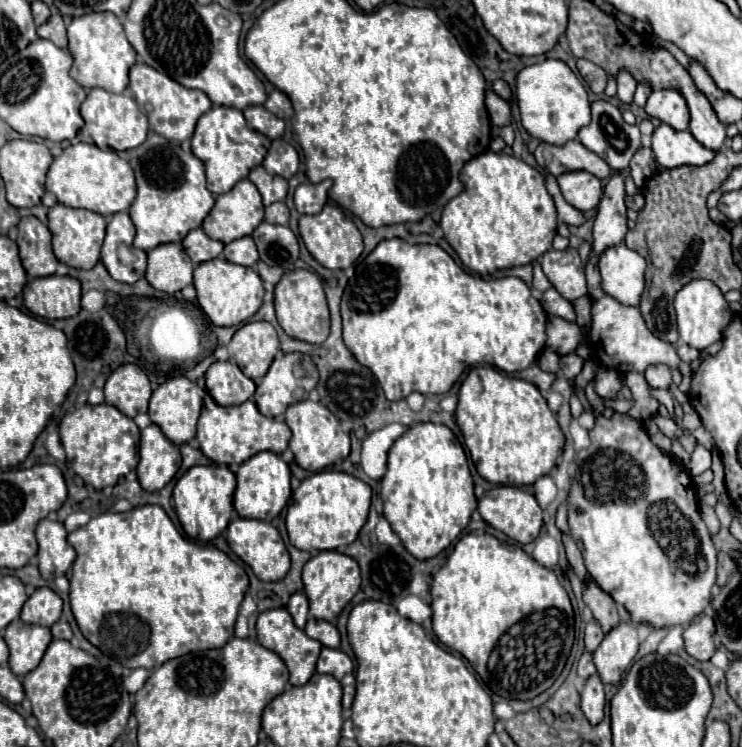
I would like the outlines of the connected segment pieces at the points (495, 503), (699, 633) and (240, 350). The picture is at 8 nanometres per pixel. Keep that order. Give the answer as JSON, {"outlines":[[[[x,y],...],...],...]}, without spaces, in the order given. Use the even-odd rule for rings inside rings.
{"outlines":[[[[496,486],[488,490],[480,500],[478,500],[478,512],[484,522],[488,522],[492,528],[504,532],[512,540],[520,544],[528,544],[538,538],[540,528],[542,528],[542,510],[536,502],[536,498],[530,492],[520,490],[518,486]]],[[[702,616],[702,620],[692,622],[684,630],[684,648],[696,660],[710,660],[716,646],[714,644],[714,620],[711,616]]],[[[248,322],[232,336],[228,352],[248,378],[260,380],[278,352],[278,334],[268,322]]]]}

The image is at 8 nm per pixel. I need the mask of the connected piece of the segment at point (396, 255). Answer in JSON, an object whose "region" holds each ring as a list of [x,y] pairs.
{"region":[[[390,238],[390,240],[382,240],[358,266],[356,266],[356,274],[354,274],[354,284],[350,284],[350,288],[344,292],[342,298],[342,336],[344,336],[344,344],[350,348],[350,352],[354,354],[354,358],[370,368],[374,372],[374,376],[378,378],[378,382],[382,384],[382,390],[386,394],[388,400],[402,400],[406,396],[410,396],[412,392],[420,392],[420,394],[446,394],[452,384],[460,378],[460,374],[474,366],[474,364],[490,364],[496,366],[498,370],[504,372],[518,372],[528,368],[536,356],[542,352],[544,342],[546,342],[546,312],[540,306],[540,302],[530,294],[530,288],[514,276],[506,276],[502,278],[482,278],[481,276],[468,274],[466,270],[462,270],[448,252],[444,252],[440,246],[430,246],[430,244],[408,244],[400,238]]]}

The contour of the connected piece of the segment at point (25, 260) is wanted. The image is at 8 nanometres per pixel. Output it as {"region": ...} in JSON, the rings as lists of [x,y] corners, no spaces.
{"region":[[[26,216],[18,222],[18,248],[26,274],[30,278],[50,276],[56,272],[58,260],[52,252],[50,230],[36,216]]]}

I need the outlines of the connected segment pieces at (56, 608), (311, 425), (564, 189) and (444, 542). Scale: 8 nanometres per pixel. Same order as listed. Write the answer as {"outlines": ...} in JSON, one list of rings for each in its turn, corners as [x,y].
{"outlines":[[[[38,588],[22,608],[22,620],[38,626],[52,626],[62,614],[62,600],[50,588]]],[[[296,402],[286,410],[286,424],[292,430],[288,448],[294,452],[294,460],[300,468],[318,472],[332,466],[336,460],[348,458],[350,454],[350,436],[340,428],[338,418],[322,402]]],[[[572,170],[572,172],[560,174],[556,180],[564,200],[570,206],[582,212],[588,212],[598,206],[602,198],[602,182],[594,174],[586,170]]],[[[412,424],[390,448],[388,470],[380,482],[384,518],[418,560],[428,560],[448,548],[468,526],[476,510],[474,484],[462,444],[444,424]]]]}

